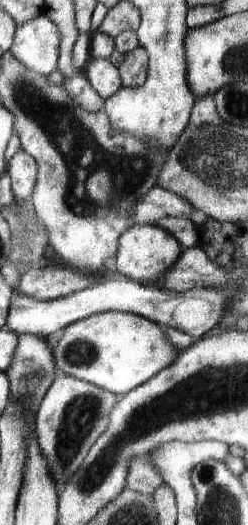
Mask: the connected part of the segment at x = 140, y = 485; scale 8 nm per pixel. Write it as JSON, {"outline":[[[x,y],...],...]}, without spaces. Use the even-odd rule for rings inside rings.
{"outline":[[[137,455],[131,461],[131,467],[128,473],[127,487],[131,491],[143,493],[143,495],[153,495],[155,487],[163,484],[161,475],[157,471],[157,467],[153,465],[150,455]]]}

